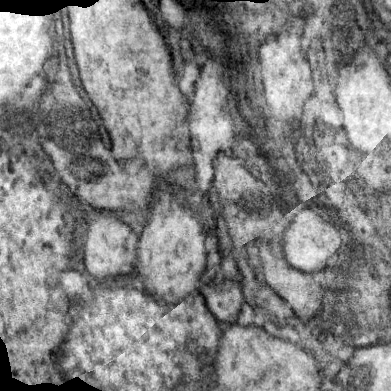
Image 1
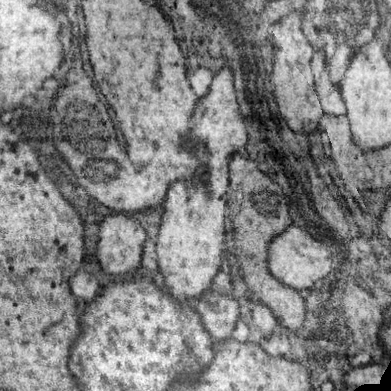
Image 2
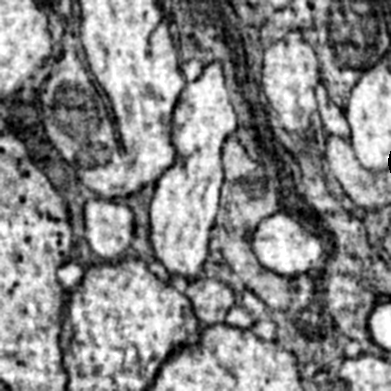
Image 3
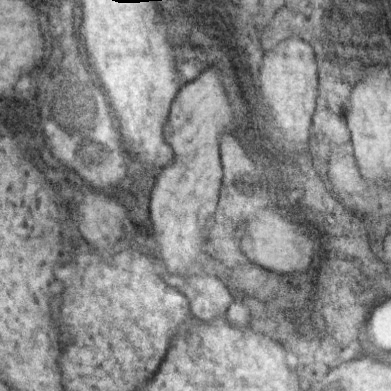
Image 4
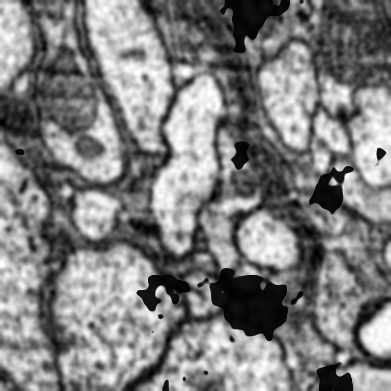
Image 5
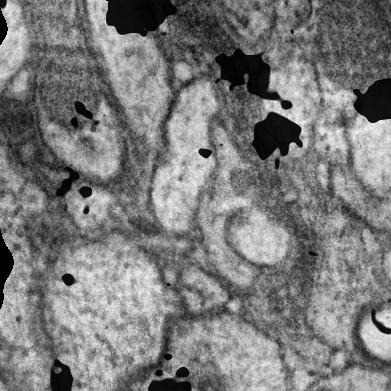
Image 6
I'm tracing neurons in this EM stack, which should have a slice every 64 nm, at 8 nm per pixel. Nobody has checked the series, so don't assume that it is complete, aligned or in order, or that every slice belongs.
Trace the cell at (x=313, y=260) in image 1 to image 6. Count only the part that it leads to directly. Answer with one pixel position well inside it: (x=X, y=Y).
(x=265, y=243)

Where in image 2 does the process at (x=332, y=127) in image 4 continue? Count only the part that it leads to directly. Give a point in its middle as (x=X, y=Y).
(x=330, y=100)

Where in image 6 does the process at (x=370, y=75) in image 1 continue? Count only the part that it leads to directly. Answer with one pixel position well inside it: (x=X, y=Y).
(x=377, y=136)

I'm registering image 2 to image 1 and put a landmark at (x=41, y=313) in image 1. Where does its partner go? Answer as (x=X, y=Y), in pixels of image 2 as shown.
(x=57, y=316)

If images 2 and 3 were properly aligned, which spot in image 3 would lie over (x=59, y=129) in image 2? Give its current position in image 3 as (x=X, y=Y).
(x=53, y=118)

